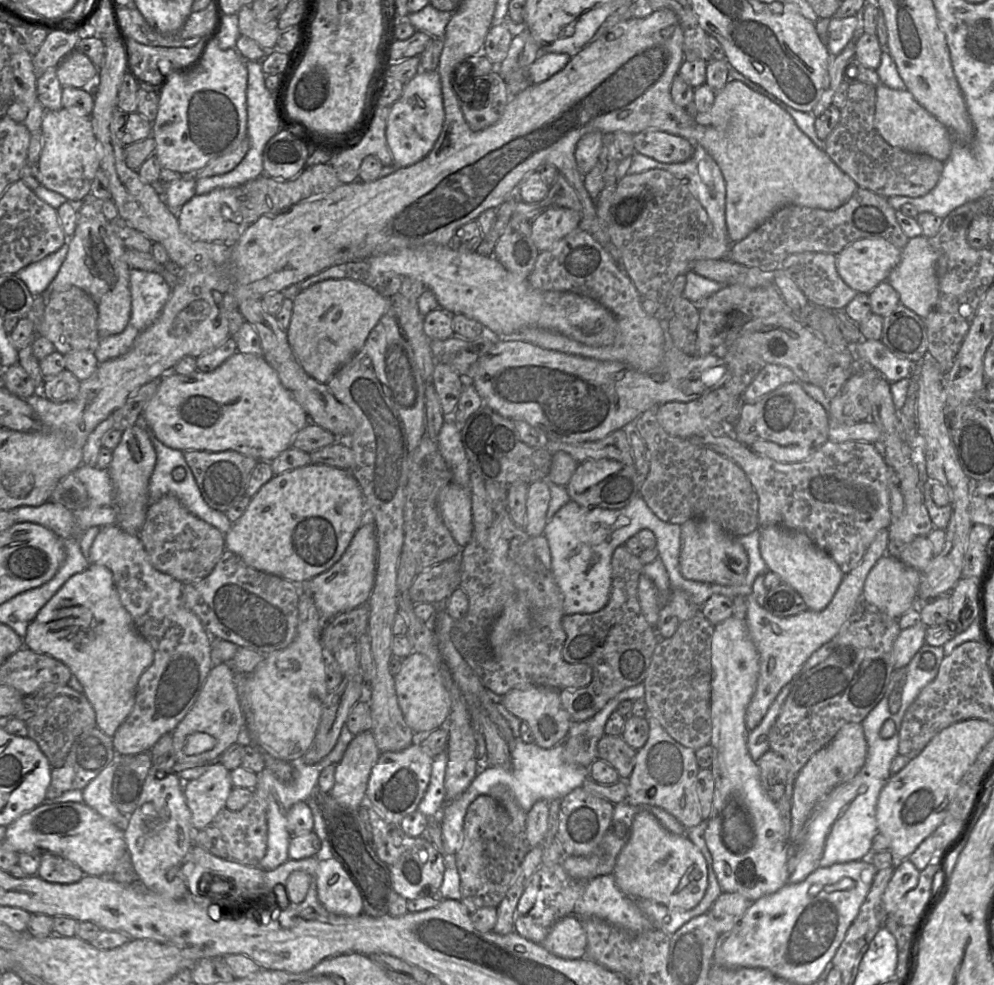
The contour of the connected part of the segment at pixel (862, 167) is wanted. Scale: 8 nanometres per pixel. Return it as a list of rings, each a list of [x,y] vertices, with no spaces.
[[[863,82],[850,84],[846,102],[840,109],[840,120],[824,141],[824,151],[858,187],[886,198],[926,195],[938,183],[944,162],[927,154],[913,153],[889,145],[874,126],[875,106],[875,86]]]

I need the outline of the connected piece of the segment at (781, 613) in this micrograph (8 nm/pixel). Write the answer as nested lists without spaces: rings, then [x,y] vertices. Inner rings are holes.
[[[781,583],[768,590],[764,609],[777,617],[793,616],[806,611],[807,605],[802,596],[790,585]]]

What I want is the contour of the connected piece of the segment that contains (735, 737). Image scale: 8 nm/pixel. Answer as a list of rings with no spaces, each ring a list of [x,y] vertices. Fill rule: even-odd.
[[[731,616],[714,627],[711,644],[711,738],[714,795],[705,841],[723,892],[739,893],[753,902],[788,883],[787,839],[775,802],[760,781],[760,771],[747,747],[747,707],[756,690],[759,653],[746,626],[746,618]]]

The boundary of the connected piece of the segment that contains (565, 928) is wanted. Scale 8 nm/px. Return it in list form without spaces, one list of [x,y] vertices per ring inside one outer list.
[[[571,914],[556,922],[541,945],[551,954],[564,959],[585,956],[587,936],[582,919]]]

